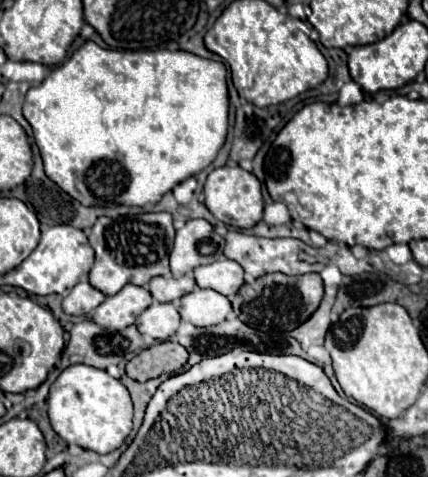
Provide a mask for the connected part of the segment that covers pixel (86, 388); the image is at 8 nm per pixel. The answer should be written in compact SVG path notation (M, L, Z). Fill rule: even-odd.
M89 365L67 367L49 391L49 421L53 431L67 443L75 443L95 453L109 453L131 433L133 403L129 391L107 371Z

